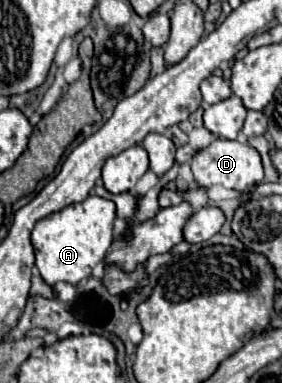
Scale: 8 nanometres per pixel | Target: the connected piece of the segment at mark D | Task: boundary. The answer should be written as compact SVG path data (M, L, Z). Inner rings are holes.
M215 139L209 147L201 149L193 157L191 169L193 169L195 181L201 187L223 185L225 189L235 189L239 193L245 193L253 185L259 185L263 181L263 165L261 165L261 155L257 155L257 149L229 139Z

